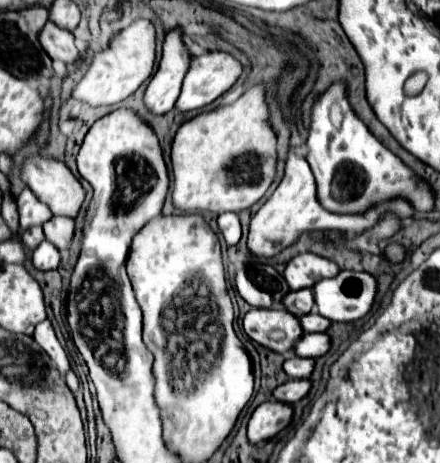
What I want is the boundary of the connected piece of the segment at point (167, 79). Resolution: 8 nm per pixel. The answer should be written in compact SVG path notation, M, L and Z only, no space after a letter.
M176 27L166 35L158 71L152 75L144 93L144 103L150 111L162 115L174 107L182 89L182 77L186 75L186 69L190 69L190 61L192 53L182 39L182 29Z

